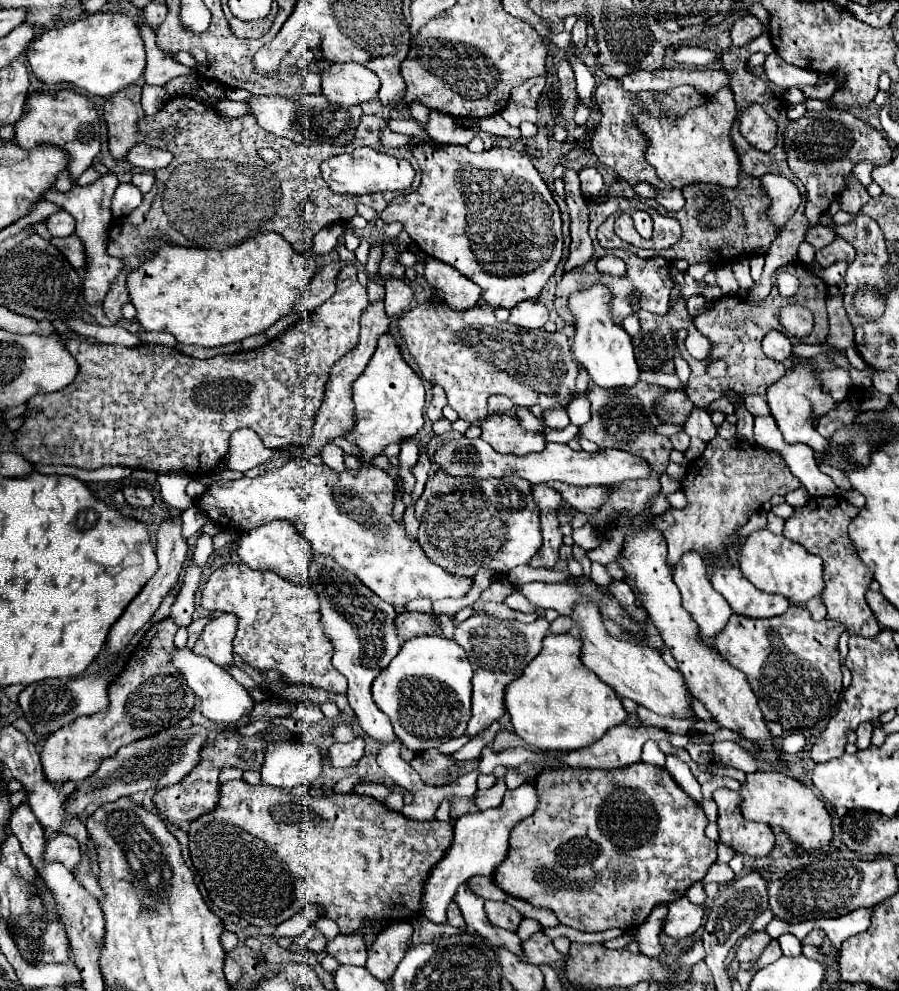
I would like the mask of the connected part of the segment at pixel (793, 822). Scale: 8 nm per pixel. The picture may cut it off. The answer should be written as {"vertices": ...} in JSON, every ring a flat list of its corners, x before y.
{"vertices":[[755,771,745,775,745,783,741,785,741,815,749,821,781,825,791,841,803,849,823,849,833,837,831,815,825,803,809,787,779,771]]}

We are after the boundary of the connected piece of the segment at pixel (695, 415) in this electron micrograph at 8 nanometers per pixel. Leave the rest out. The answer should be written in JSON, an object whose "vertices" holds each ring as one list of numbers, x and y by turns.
{"vertices":[[695,407,695,411,691,413,689,421,685,423,683,431,689,435,689,437,699,437,701,441,709,443,715,435,717,435,717,427,713,425,713,421,709,419,709,413,705,409,699,409]]}

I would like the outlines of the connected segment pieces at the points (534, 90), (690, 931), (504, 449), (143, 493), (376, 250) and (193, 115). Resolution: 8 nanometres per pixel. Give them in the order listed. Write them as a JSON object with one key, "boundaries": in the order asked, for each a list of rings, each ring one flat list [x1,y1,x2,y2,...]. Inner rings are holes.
{"boundaries":[[[533,77,533,79,521,83,519,87,513,89,511,101,517,105,525,105,525,107,537,107,537,101,541,97,545,81,547,81,545,77]],[[681,897,669,905,669,913,663,923,663,933,673,939,687,939,695,935,695,931,701,927,703,919,703,907,693,905,687,897]],[[495,413,481,423,481,429,481,439,487,441,497,453,527,455,545,447,545,437,541,433,525,431,509,413]],[[127,487,127,489,123,489,123,493,125,493,125,499,129,505,139,505,139,507,153,505,151,491,147,491,143,487]],[[376,243,371,247,365,270,368,274,376,274,379,271,379,265,383,257,383,251,380,244]],[[173,97,157,115,145,117,139,123,139,129,179,129,179,133,169,141,149,139,151,147,167,149,175,157,169,167,155,173,157,181,153,189,143,195,143,203,133,209,127,219,115,219,111,223,107,245,109,255,123,259,129,269,137,269,137,265,141,267,159,251,155,249,155,241,179,247,227,249,265,231,277,231,297,251,309,253,313,249,313,237,327,225,351,221,359,203,381,213,397,195,393,191,339,195,329,189,319,169,327,157,355,151,357,147,375,145,377,151,387,151,379,143,379,129,383,123,387,123,387,119,363,115,347,145,301,145,273,137,265,129,257,127,249,115,229,119,221,117,213,107,193,101,193,97],[261,147,275,149,281,155,281,161,275,165,263,163,257,157,257,149],[305,201,315,205,311,221,301,217,301,205]]]}

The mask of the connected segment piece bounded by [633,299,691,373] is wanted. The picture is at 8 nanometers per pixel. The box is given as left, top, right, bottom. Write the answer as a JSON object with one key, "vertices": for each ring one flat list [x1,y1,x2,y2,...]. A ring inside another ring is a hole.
{"vertices":[[677,301,673,311,663,317,639,311,641,331,633,337,635,359,641,371,663,371,675,373,673,369,673,339,671,331,691,327,691,315,687,313,685,301]]}

